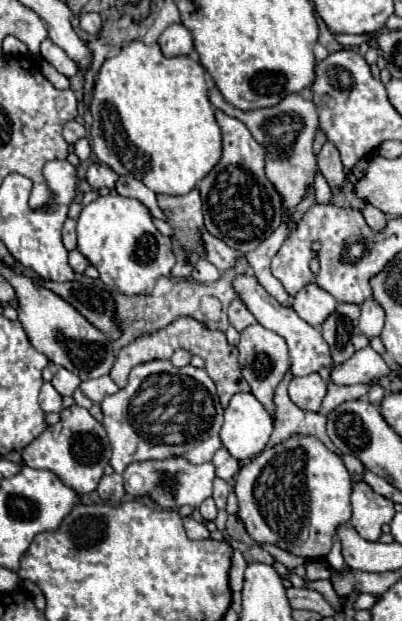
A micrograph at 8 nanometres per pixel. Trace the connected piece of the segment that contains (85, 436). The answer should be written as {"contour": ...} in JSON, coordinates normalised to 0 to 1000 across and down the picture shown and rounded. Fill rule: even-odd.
{"contour":[[[179,652],[149,662],[149,678],[104,694],[65,723],[55,723],[55,742],[85,755],[119,755],[149,768],[164,784],[179,784],[194,797],[229,794],[259,765],[259,752],[274,742],[269,700],[219,659]]]}

